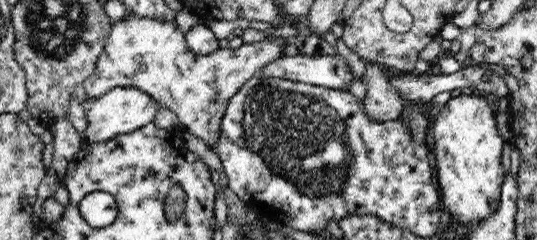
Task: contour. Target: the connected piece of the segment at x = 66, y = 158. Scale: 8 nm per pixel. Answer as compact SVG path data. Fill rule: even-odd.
M69 116L59 117L55 122L55 139L52 140L54 153L51 165L60 182L67 173L67 165L79 155L81 143L82 135L73 128Z

